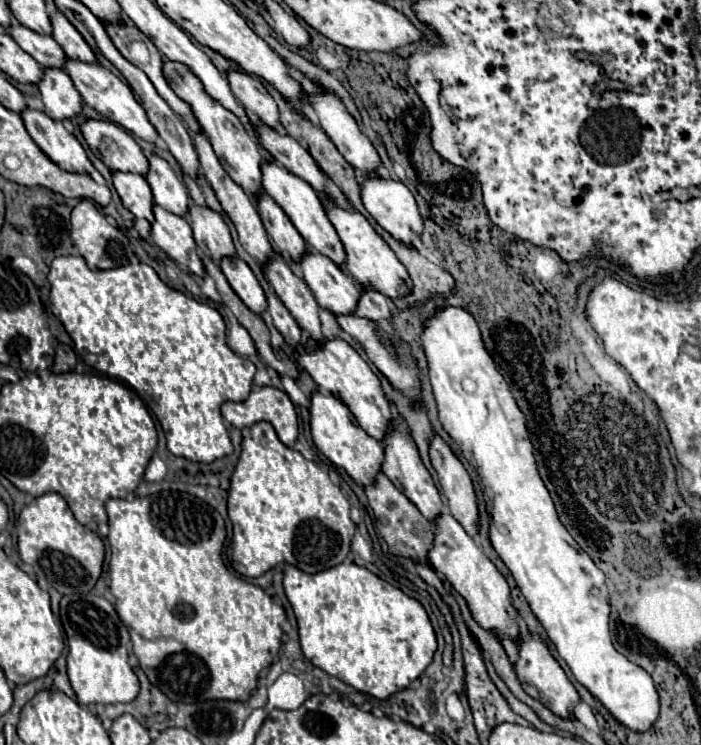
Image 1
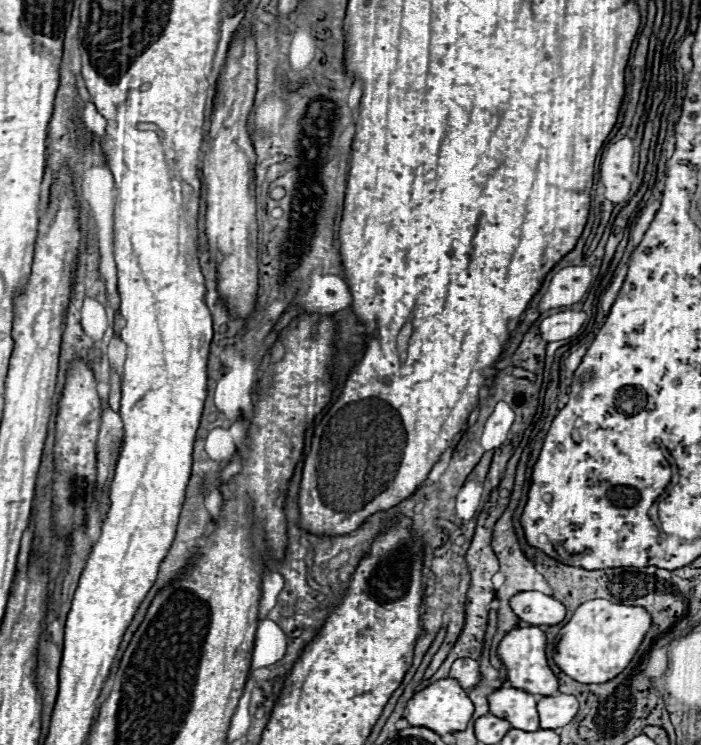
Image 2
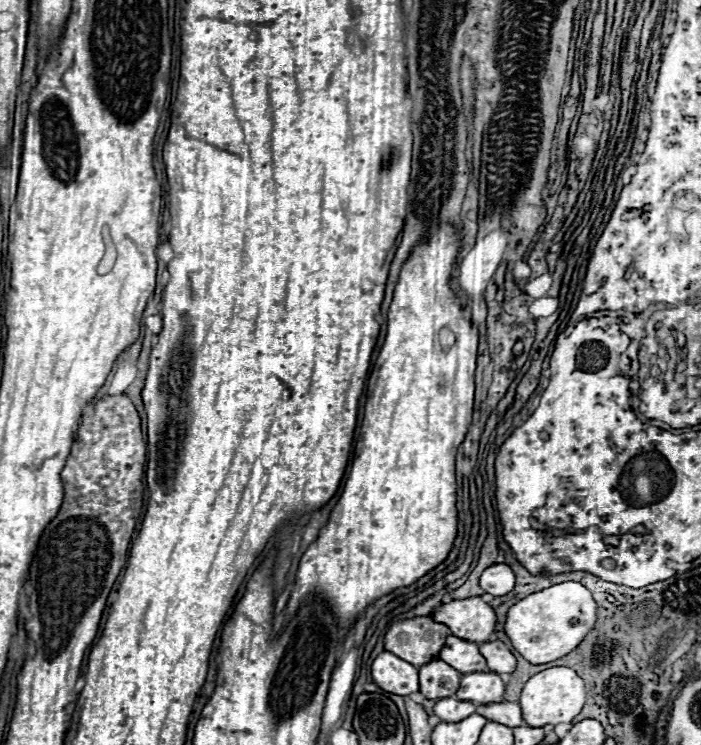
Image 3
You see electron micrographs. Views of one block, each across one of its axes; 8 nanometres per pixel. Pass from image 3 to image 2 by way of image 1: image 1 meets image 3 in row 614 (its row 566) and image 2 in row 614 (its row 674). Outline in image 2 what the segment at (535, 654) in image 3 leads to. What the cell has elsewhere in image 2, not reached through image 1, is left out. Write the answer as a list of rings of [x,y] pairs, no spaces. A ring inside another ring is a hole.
[[[590,600],[578,606],[570,622],[560,630],[560,642],[554,654],[554,662],[564,674],[582,684],[604,684],[616,678],[634,658],[648,628],[652,624],[650,614],[642,606],[612,604],[608,600]]]

